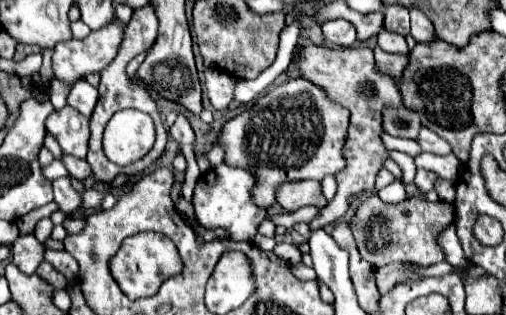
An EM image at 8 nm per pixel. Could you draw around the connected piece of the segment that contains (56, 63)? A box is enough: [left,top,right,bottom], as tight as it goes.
[53,20,125,82]

